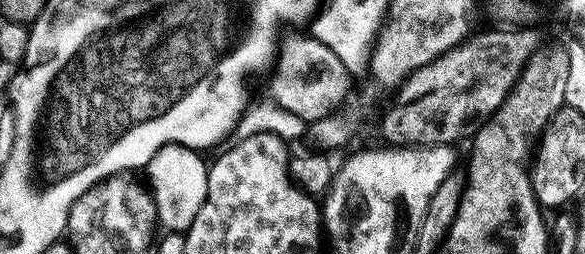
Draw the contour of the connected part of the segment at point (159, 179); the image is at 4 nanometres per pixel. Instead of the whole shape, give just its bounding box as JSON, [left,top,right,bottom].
[147,145,207,231]

